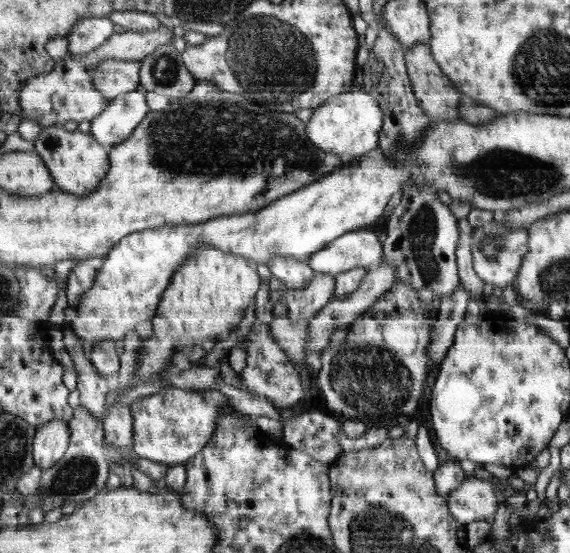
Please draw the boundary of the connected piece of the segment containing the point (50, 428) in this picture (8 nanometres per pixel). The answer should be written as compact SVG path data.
M48 422L38 428L36 440L34 440L34 458L36 468L42 468L44 472L56 466L70 450L72 432L68 422Z

